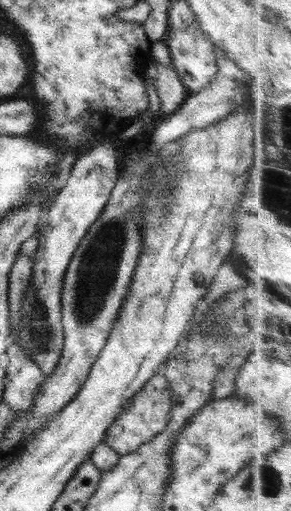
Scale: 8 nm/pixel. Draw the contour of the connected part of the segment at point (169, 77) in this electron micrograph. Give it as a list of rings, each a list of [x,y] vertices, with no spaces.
[[[151,58],[152,65],[156,68],[156,87],[160,99],[160,115],[166,116],[177,111],[181,104],[191,94],[179,80],[179,75],[173,66],[165,67]]]

